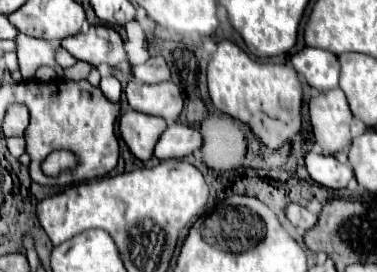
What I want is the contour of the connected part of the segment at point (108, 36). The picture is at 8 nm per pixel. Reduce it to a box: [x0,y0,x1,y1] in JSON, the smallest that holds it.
[62,25,126,65]

